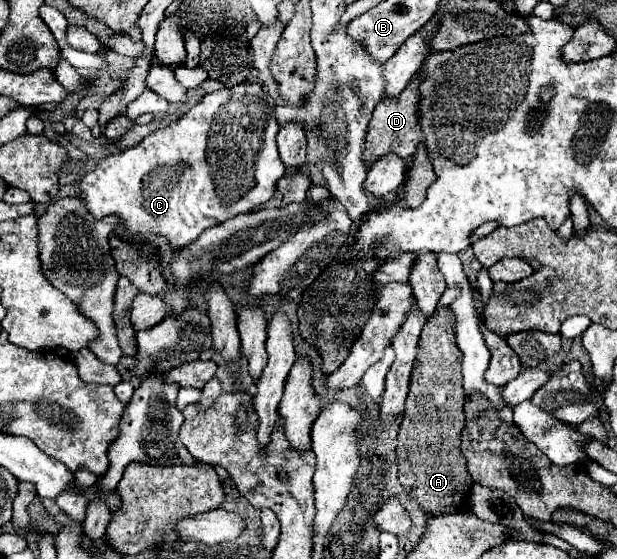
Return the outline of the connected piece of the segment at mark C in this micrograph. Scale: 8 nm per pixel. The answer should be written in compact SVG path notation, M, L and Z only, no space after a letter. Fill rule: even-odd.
M246 81L236 87L224 87L208 93L178 121L152 133L136 147L108 155L92 171L84 173L80 179L80 197L96 219L118 215L130 237L148 237L156 233L164 235L174 249L186 247L196 241L202 231L236 215L250 213L274 195L276 181L286 171L276 147L280 125L274 109L276 101L260 83Z

